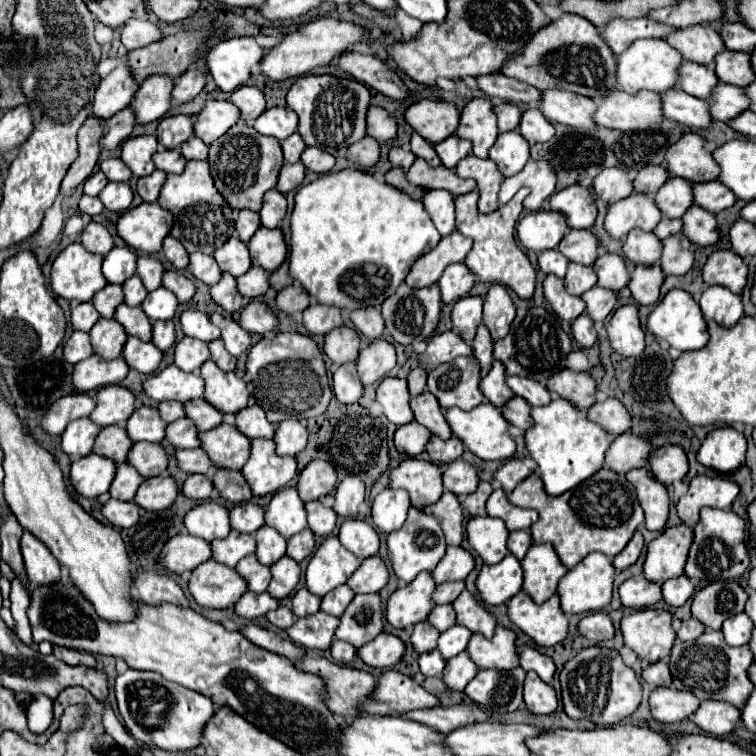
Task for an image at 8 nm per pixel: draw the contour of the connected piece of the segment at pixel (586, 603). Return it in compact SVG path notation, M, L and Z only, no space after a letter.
M588 553L558 583L560 609L564 613L600 611L612 599L614 567L602 553Z

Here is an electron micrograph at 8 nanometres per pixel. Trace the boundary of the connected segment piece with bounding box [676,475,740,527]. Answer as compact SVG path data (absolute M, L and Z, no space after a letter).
M698 475L690 481L688 491L678 499L676 511L684 525L694 527L698 523L698 513L702 507L730 509L732 501L740 493L740 487L724 477Z

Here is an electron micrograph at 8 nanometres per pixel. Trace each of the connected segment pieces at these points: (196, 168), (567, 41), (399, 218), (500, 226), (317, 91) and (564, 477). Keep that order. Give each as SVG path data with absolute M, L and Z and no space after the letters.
M188 161L182 175L168 175L158 203L174 215L174 227L170 235L178 239L188 253L200 251L210 255L234 235L232 209L216 191L206 161Z
M564 13L558 21L552 21L548 27L540 29L540 33L536 33L532 41L526 43L524 51L504 65L502 73L540 91L566 89L598 101L606 97L608 91L618 87L616 55L606 45L606 41L602 41L596 25L572 13Z
M348 167L338 173L328 173L316 181L302 185L294 197L296 205L290 217L290 277L300 281L308 295L338 309L364 309L380 307L384 299L396 293L398 285L410 273L410 267L418 257L432 251L440 233L432 225L428 213L424 213L422 201L414 201L408 195L392 189L388 183L376 181L370 173L356 167Z
M520 189L506 205L496 209L490 215L482 215L476 209L476 191L470 191L466 195L458 195L454 199L456 203L456 229L470 237L474 241L470 253L466 255L464 263L466 267L484 283L502 283L504 287L510 287L520 299L530 299L536 285L536 271L530 265L528 257L516 247L514 229L522 213L522 201L528 195L528 189Z
M302 75L294 81L286 95L288 107L292 107L298 115L298 133L308 147L320 147L328 153L348 147L360 141L366 125L366 111L370 93L368 87L348 79L348 77L334 77L334 75Z
M554 397L550 405L532 407L530 415L534 419L534 425L526 429L524 443L530 457L538 465L538 473L548 495L562 495L564 491L586 481L604 465L604 453L612 439L608 437L608 433L604 433L604 429L600 429L600 425L588 421L586 413L576 409L572 403Z

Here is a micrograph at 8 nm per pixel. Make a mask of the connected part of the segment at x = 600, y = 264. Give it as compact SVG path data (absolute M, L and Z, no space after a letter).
M604 253L602 257L598 257L594 263L594 273L598 275L600 287L612 289L616 293L628 285L628 277L630 277L626 269L626 261L616 253Z

